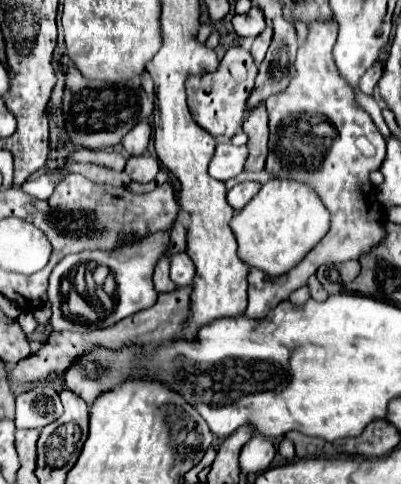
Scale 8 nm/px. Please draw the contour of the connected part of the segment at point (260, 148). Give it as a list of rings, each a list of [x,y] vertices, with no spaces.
[[[265,103],[255,107],[255,111],[249,111],[243,131],[249,135],[249,157],[247,157],[247,169],[259,171],[265,167],[265,159],[269,153],[267,141],[269,141],[269,123],[267,123],[267,109]]]

